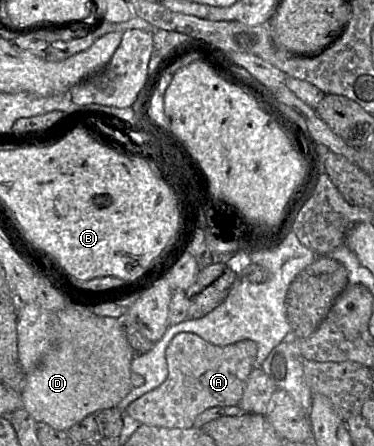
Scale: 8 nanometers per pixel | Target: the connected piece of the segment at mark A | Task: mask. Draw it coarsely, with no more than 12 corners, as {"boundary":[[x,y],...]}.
{"boundary":[[178,333],[165,381],[125,412],[140,424],[193,427],[239,404],[257,351]]}

